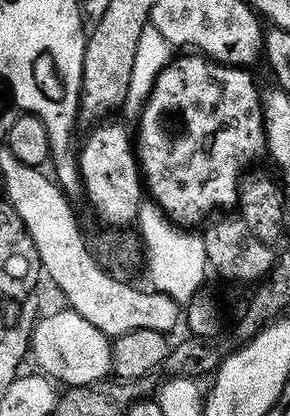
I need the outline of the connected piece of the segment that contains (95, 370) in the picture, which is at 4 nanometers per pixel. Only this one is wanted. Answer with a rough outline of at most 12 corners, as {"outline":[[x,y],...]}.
{"outline":[[70,308],[38,321],[42,370],[69,388],[114,367],[110,338]]}

